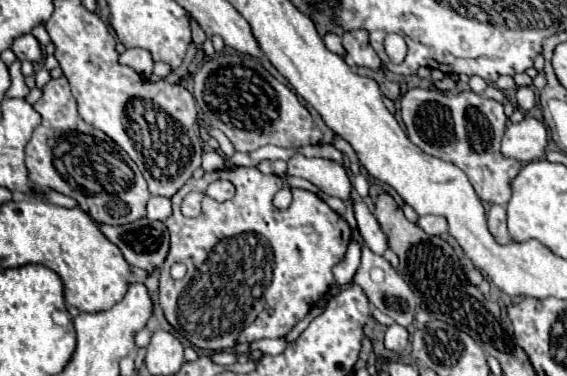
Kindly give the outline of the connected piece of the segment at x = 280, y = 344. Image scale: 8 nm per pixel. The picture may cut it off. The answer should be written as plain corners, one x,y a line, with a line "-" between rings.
261,339
261,341
251,343
251,351
259,349
265,355
279,355
285,351
285,347
287,347
285,339

